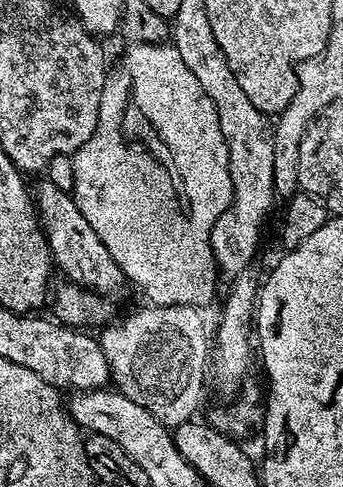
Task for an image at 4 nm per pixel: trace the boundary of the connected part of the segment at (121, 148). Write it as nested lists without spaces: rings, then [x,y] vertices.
[[[172,43],[129,45],[126,50],[121,62],[114,69],[112,66],[111,72],[106,76],[95,135],[91,135],[91,139],[87,139],[87,143],[79,147],[75,154],[76,185],[72,194],[76,197],[79,211],[83,211],[87,223],[91,223],[91,227],[95,227],[95,231],[101,234],[107,251],[111,251],[111,259],[119,263],[119,267],[132,284],[134,281],[145,292],[146,302],[155,305],[205,307],[217,293],[217,277],[219,278],[217,261],[213,257],[213,248],[209,240],[219,215],[223,215],[223,211],[227,211],[227,207],[233,202],[229,148],[219,127],[219,115],[215,112],[211,99],[198,86],[195,75],[191,74],[191,67],[182,64],[176,45]]]

